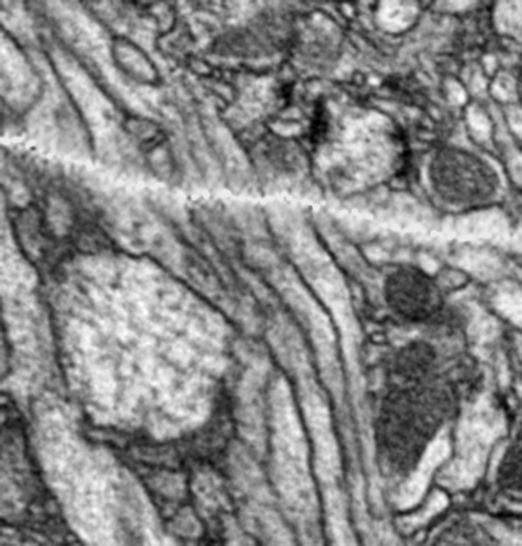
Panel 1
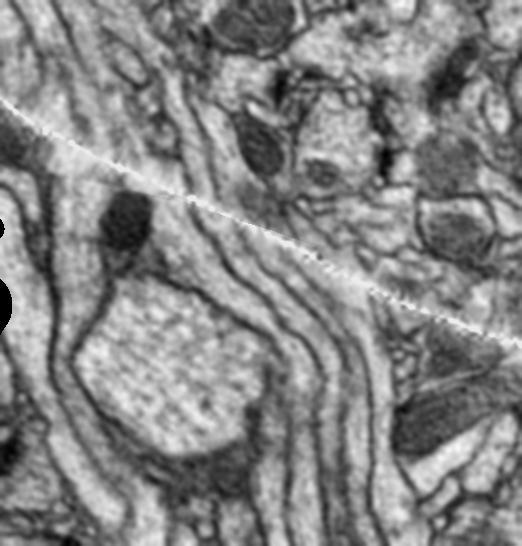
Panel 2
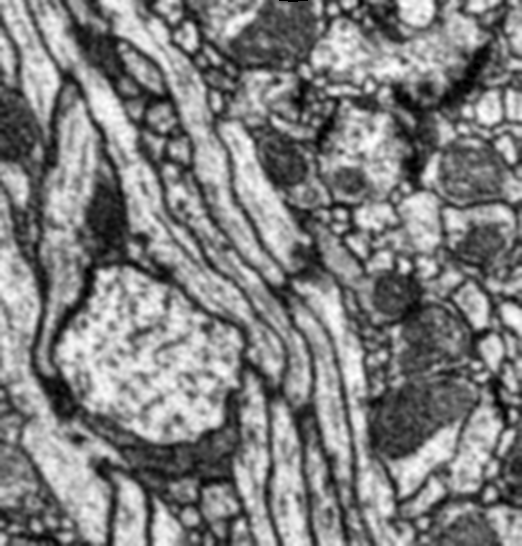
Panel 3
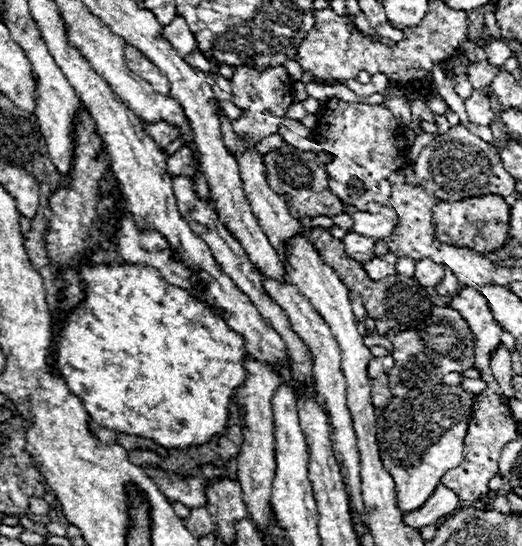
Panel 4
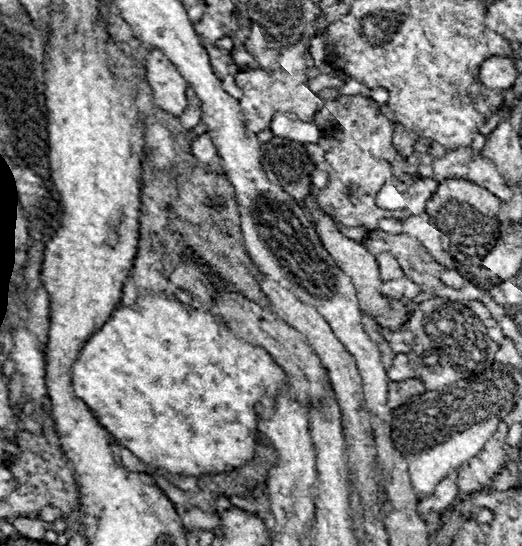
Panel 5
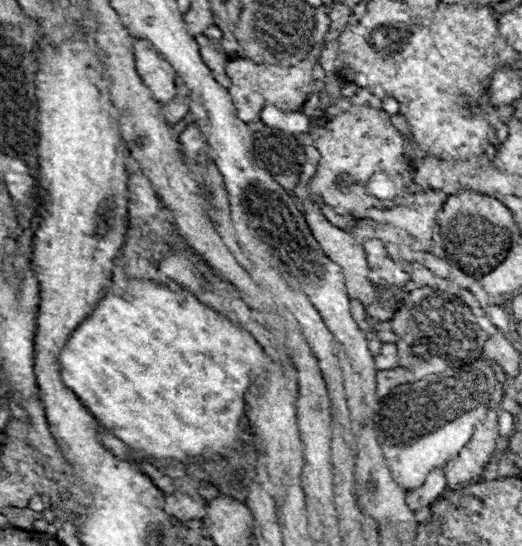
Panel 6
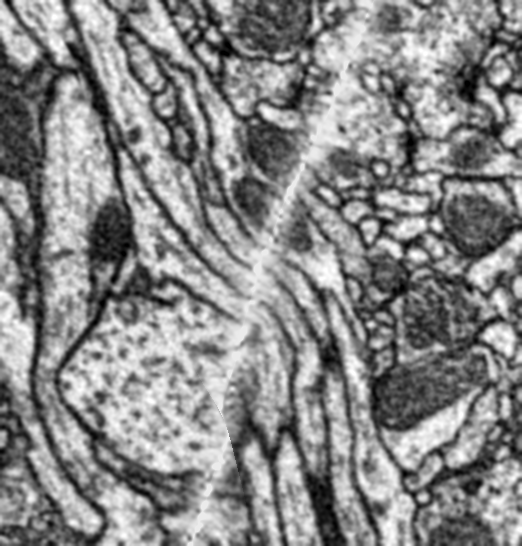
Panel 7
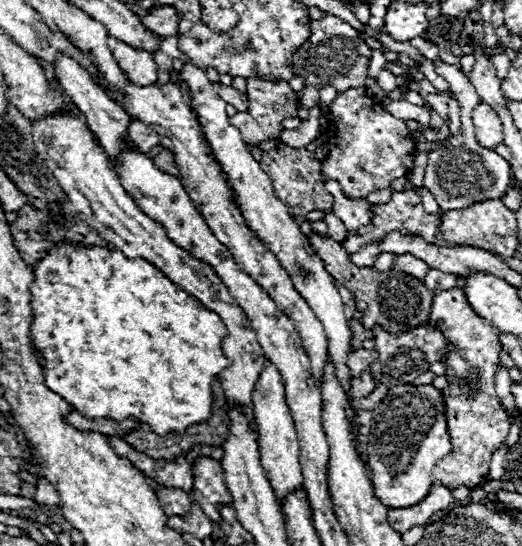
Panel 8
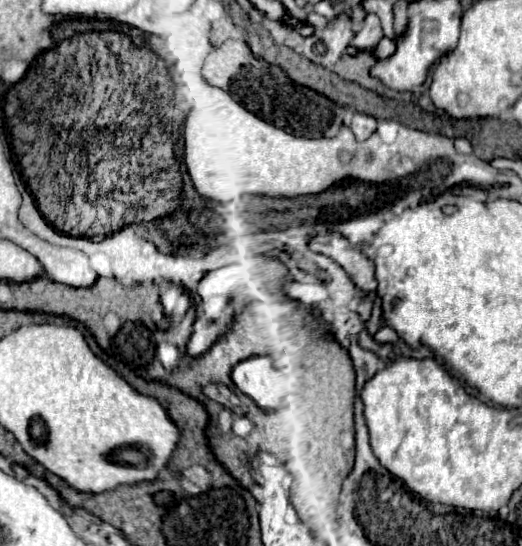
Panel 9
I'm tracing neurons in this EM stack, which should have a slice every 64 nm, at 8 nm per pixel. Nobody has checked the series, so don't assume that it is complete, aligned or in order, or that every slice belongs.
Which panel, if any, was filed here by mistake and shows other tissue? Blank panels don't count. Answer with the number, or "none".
9

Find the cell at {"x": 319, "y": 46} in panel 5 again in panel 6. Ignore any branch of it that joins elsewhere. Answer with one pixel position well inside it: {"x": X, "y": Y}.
{"x": 332, "y": 84}

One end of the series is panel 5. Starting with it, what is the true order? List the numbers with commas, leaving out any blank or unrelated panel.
5, 6, 7, 2, 3, 4, 1, 8

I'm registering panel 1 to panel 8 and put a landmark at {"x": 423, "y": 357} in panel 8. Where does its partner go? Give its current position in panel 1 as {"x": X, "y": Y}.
{"x": 429, "y": 352}

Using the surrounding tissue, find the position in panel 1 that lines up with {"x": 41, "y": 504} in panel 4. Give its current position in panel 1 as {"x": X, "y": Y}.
{"x": 40, "y": 511}

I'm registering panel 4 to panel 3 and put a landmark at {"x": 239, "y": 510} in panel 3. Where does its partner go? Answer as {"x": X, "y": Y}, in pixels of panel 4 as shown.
{"x": 247, "y": 517}

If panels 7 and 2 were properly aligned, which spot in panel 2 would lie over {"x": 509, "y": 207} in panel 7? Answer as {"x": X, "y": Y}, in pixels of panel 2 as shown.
{"x": 487, "y": 222}

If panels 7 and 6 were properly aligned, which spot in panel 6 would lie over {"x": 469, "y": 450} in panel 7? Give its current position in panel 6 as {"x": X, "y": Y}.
{"x": 471, "y": 470}

